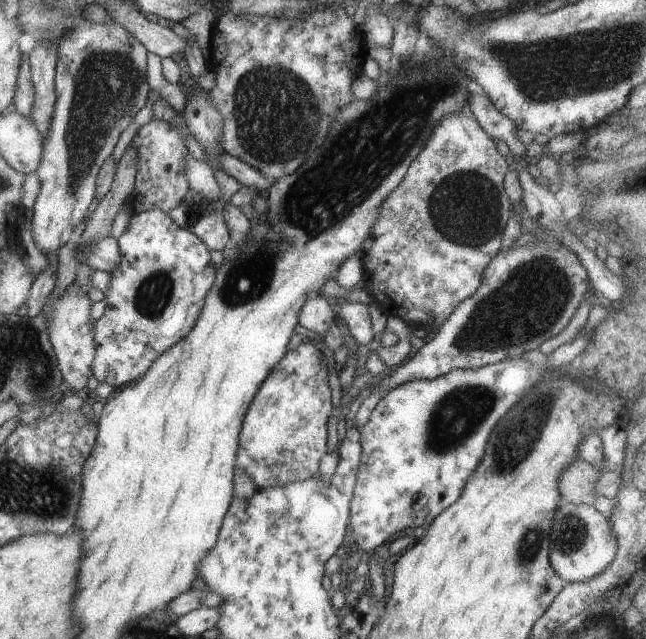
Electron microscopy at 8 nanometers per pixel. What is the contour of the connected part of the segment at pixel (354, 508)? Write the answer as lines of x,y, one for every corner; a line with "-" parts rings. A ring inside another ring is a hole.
583,328
578,332
574,339
554,349
547,349
547,359
542,365
534,366
534,364
530,364
530,362
526,362
525,360
506,359
480,368
456,369
452,372
446,373
444,376
439,376
434,380
412,380
397,386
394,390
390,390
388,394
385,394
384,398
381,398
374,410
372,410
368,422
359,429
362,456
360,468
358,468
356,486
354,486
354,494
352,495
349,520
349,535
355,539
355,548
366,552
374,552
374,550
376,551
382,546
390,536
394,536
394,534
398,534
398,532
410,533
411,530
420,526
426,527
438,516
438,514
444,512
444,510
446,510
451,504
454,504
454,502
458,500
458,497
462,496
462,489
466,486
466,482
468,482
468,479
472,476
474,469
480,464
480,461
484,456
486,444
488,444
488,439
490,438
490,432
492,432
494,426
498,424
498,420
500,420
502,416
506,416
506,412
508,412
514,404
518,404
518,400
522,400
522,396
526,396
526,392
530,392
530,388
534,388
534,386
536,386
546,374
550,374
550,372
556,370
556,368
562,368
564,364
571,364
574,362
576,356
585,351
593,334
594,329
586,332
585,328

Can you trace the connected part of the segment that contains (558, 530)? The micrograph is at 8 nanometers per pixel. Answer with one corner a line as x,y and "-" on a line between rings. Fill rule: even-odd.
562,502
552,520
550,533
550,564
562,580
584,582
600,576
616,558
617,538
607,514
602,514
592,503

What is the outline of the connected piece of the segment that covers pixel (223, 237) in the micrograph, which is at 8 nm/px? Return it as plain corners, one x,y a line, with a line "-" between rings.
190,189
169,215
180,228
189,229
198,236
210,250
222,252
230,242
224,219
225,201
229,201
225,195
222,200
206,200

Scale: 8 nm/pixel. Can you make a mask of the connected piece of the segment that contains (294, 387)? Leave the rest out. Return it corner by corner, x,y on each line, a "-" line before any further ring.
302,340
294,350
287,352
263,380
260,390
250,404
250,412
243,417
238,436
236,471
250,476
258,489
276,488
294,484
298,480
310,480
320,468
322,456
328,452
328,417
332,411
332,392
328,385
328,366
322,360
322,351
310,340

